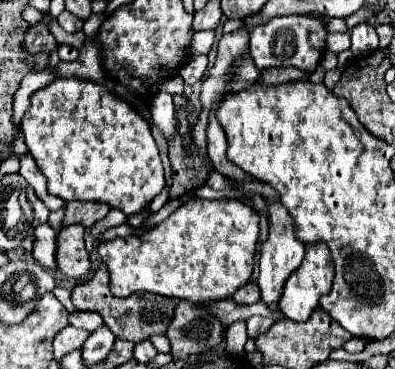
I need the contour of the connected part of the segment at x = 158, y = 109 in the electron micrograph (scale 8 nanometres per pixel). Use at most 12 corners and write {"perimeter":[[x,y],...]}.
{"perimeter":[[160,91],[150,107],[152,121],[167,140],[176,128],[173,96]]}

